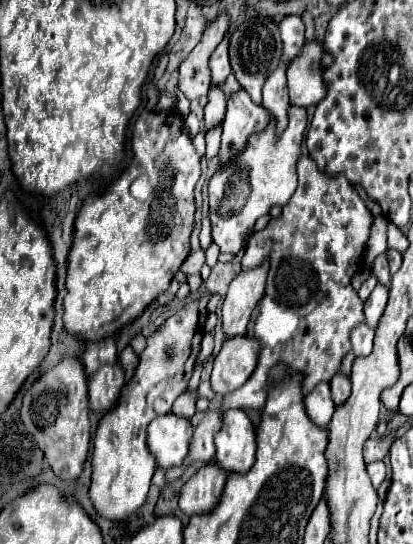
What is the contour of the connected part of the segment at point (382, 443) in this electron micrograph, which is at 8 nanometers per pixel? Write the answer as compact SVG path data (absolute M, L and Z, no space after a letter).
M390 430L386 436L374 436L364 444L364 460L370 464L374 460L384 460L392 442L396 440L396 430Z

